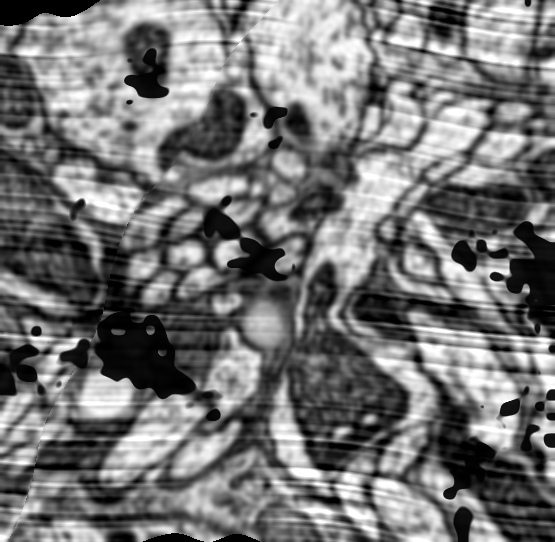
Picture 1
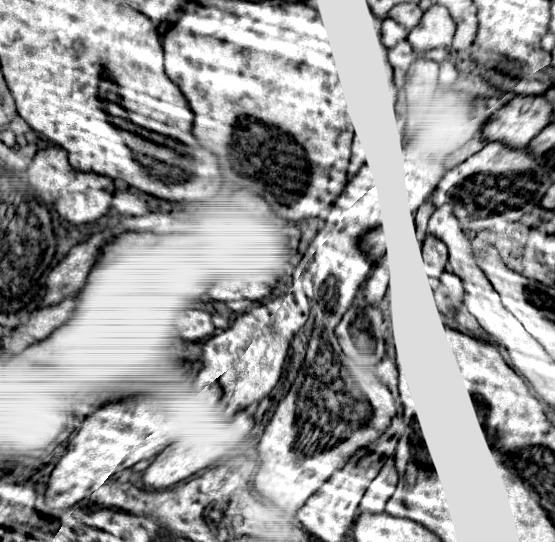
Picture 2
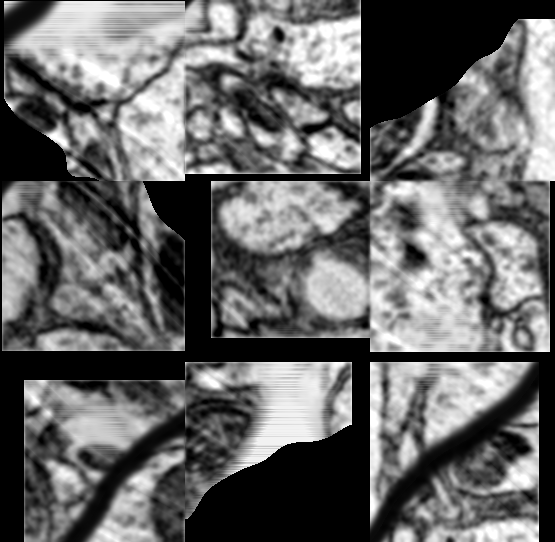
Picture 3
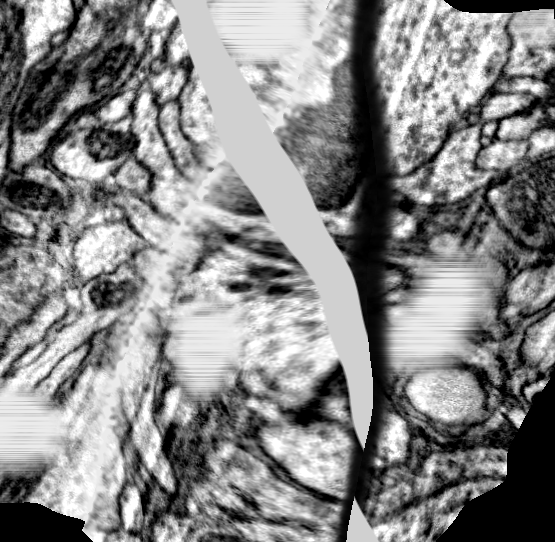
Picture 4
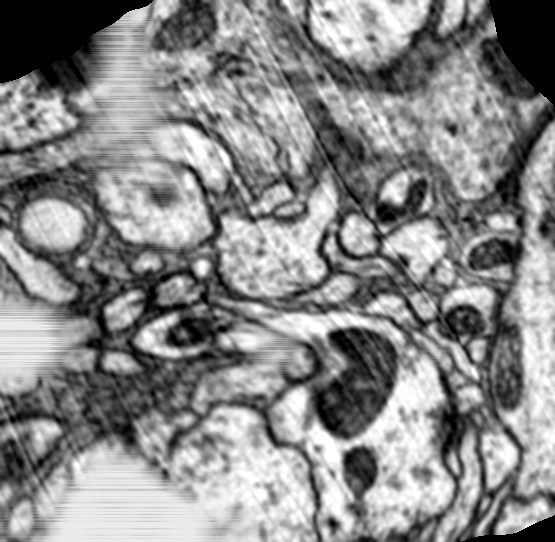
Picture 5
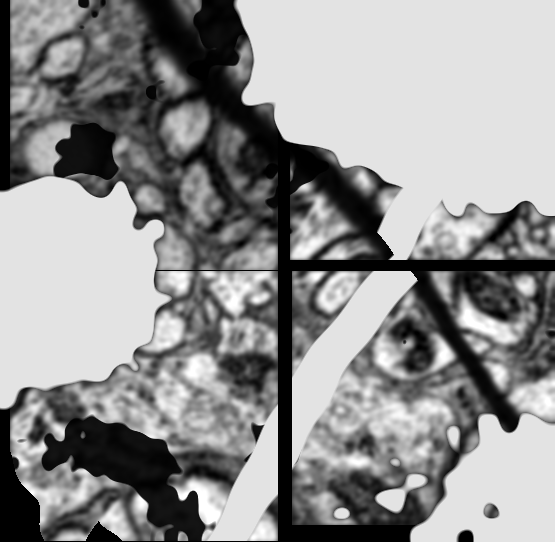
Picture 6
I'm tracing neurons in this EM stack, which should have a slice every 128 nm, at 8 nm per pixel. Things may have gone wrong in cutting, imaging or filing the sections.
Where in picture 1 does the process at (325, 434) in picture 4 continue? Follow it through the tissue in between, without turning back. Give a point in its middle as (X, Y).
(200, 452)

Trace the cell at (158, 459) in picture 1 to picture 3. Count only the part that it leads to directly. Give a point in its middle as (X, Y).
(275, 210)

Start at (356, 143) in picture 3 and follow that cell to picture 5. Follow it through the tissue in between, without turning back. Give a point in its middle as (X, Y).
(124, 309)

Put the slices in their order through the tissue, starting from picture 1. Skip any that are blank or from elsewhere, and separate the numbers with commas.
1, 2, 3, 4, 5, 6

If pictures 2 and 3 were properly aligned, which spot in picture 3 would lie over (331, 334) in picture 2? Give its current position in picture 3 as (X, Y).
(445, 502)

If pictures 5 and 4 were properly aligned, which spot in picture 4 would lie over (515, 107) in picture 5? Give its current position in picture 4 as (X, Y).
(1, 312)

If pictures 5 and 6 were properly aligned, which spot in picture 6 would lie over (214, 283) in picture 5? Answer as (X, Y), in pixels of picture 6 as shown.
(233, 244)

